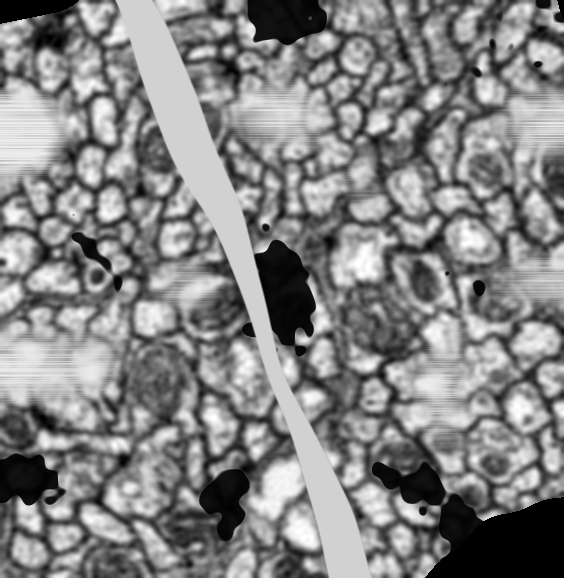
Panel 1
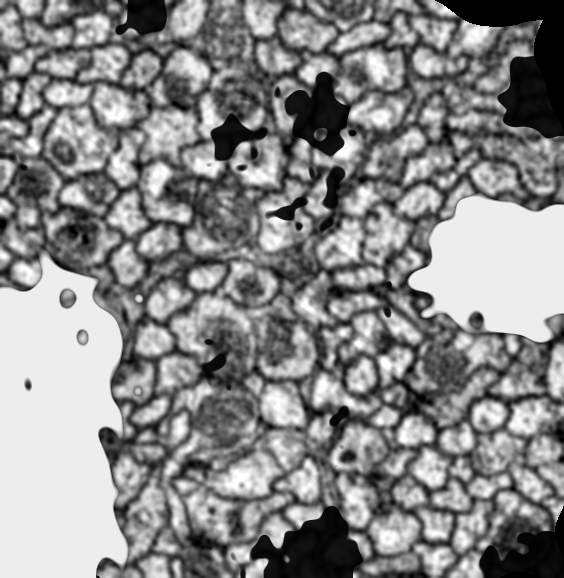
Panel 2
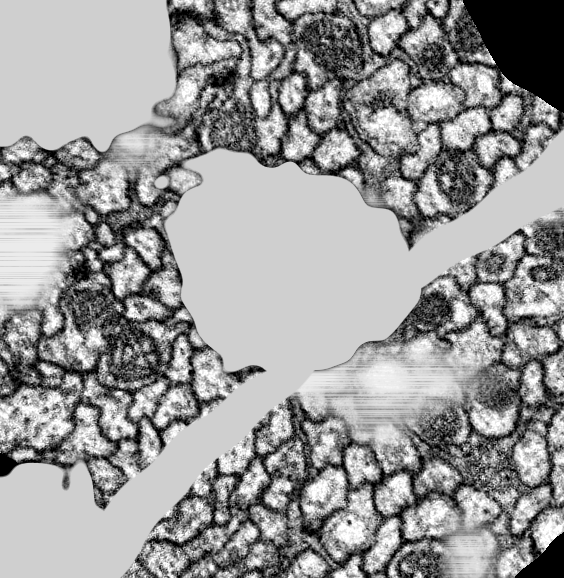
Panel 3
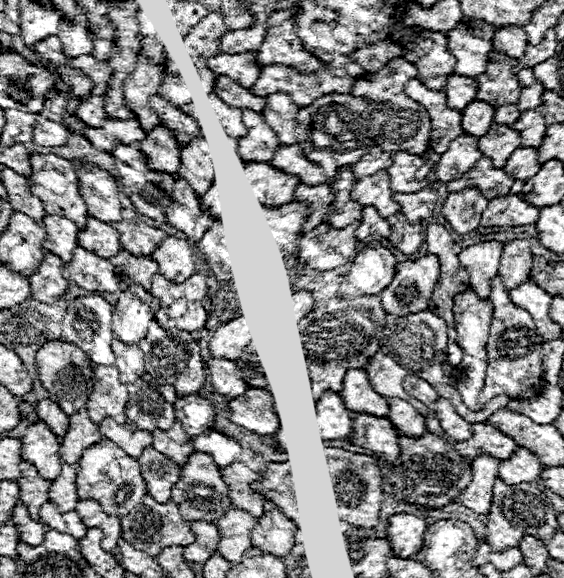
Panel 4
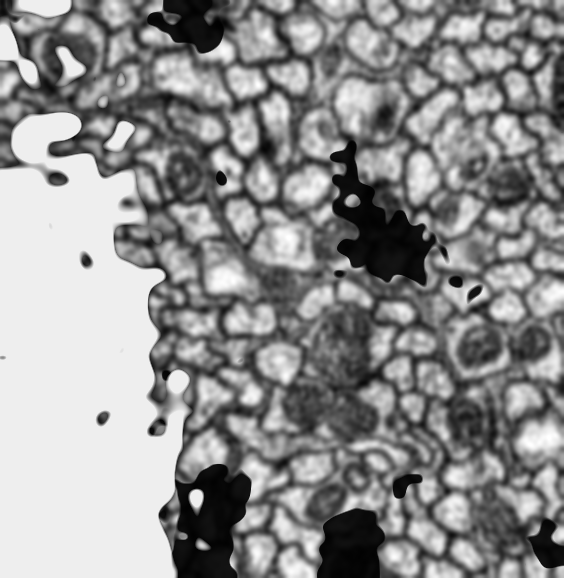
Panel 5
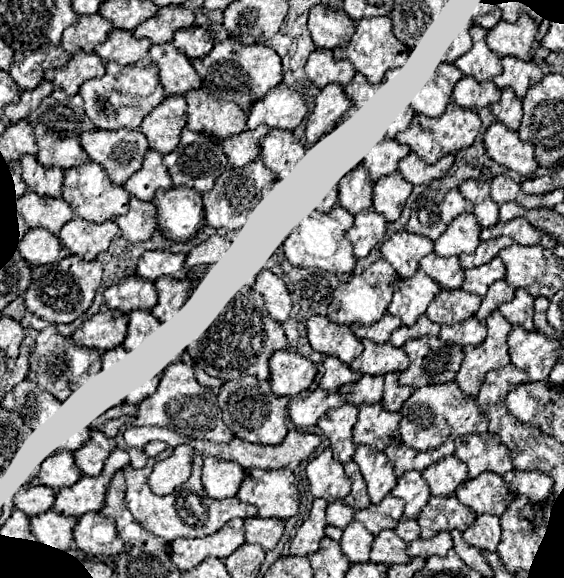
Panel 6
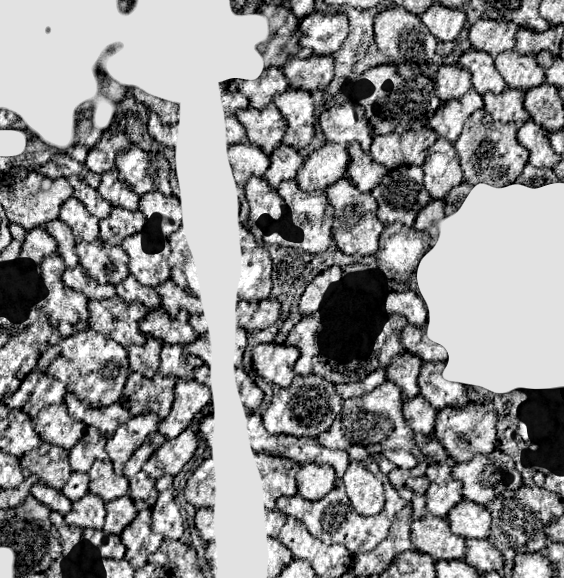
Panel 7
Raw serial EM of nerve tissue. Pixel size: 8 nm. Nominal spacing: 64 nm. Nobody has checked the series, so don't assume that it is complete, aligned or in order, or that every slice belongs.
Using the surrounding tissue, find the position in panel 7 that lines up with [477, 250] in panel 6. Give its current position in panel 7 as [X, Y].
[95, 194]

